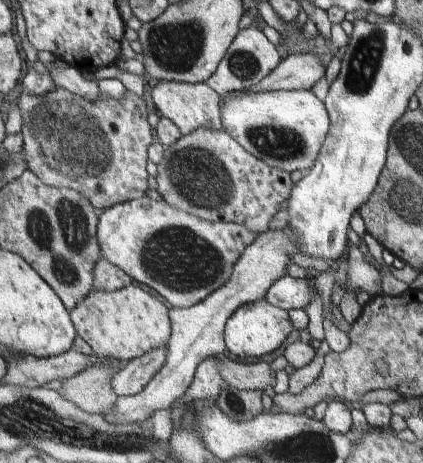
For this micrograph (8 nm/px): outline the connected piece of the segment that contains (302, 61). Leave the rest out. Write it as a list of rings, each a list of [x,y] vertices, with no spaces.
[[[314,52],[291,54],[267,78],[247,91],[311,90],[325,76],[325,68],[322,58]]]

